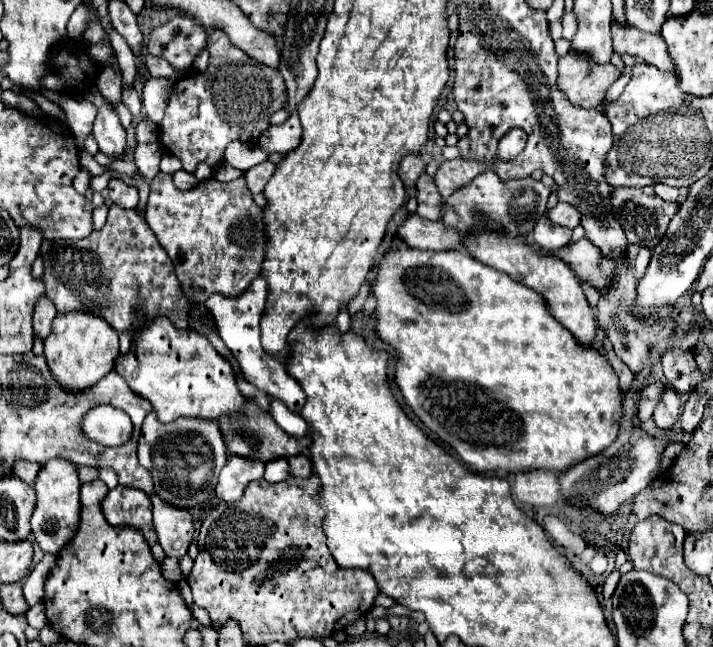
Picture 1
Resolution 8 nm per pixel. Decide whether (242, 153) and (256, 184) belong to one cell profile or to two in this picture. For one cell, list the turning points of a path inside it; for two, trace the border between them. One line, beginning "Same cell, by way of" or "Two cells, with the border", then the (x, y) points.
Two cells, with the border (245, 173), (250, 168), (253, 168), (254, 166), (257, 166), (258, 164), (261, 164), (262, 162), (267, 162), (269, 160)

